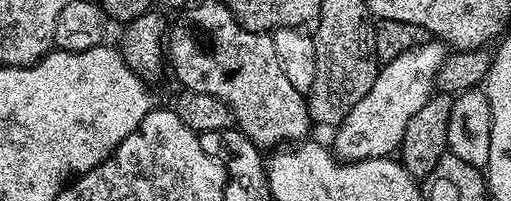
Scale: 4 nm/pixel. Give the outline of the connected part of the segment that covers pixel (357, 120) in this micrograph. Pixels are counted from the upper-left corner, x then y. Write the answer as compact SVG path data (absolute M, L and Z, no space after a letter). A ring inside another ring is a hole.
M431 39L423 47L407 51L406 54L386 62L378 70L371 90L367 91L367 95L336 126L335 137L331 142L334 156L342 161L362 161L394 154L400 148L412 116L432 96L439 67L445 62L446 56L446 46Z

